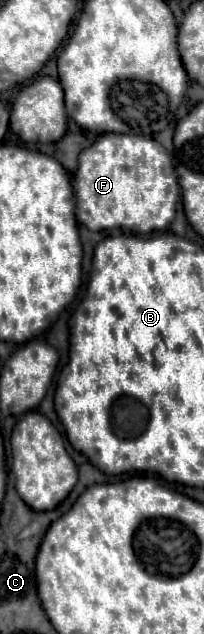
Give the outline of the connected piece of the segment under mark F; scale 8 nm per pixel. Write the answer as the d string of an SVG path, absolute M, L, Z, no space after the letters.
M106 133L80 153L74 195L76 219L90 231L124 229L148 235L170 227L180 199L180 185L172 157L158 141L142 135Z

